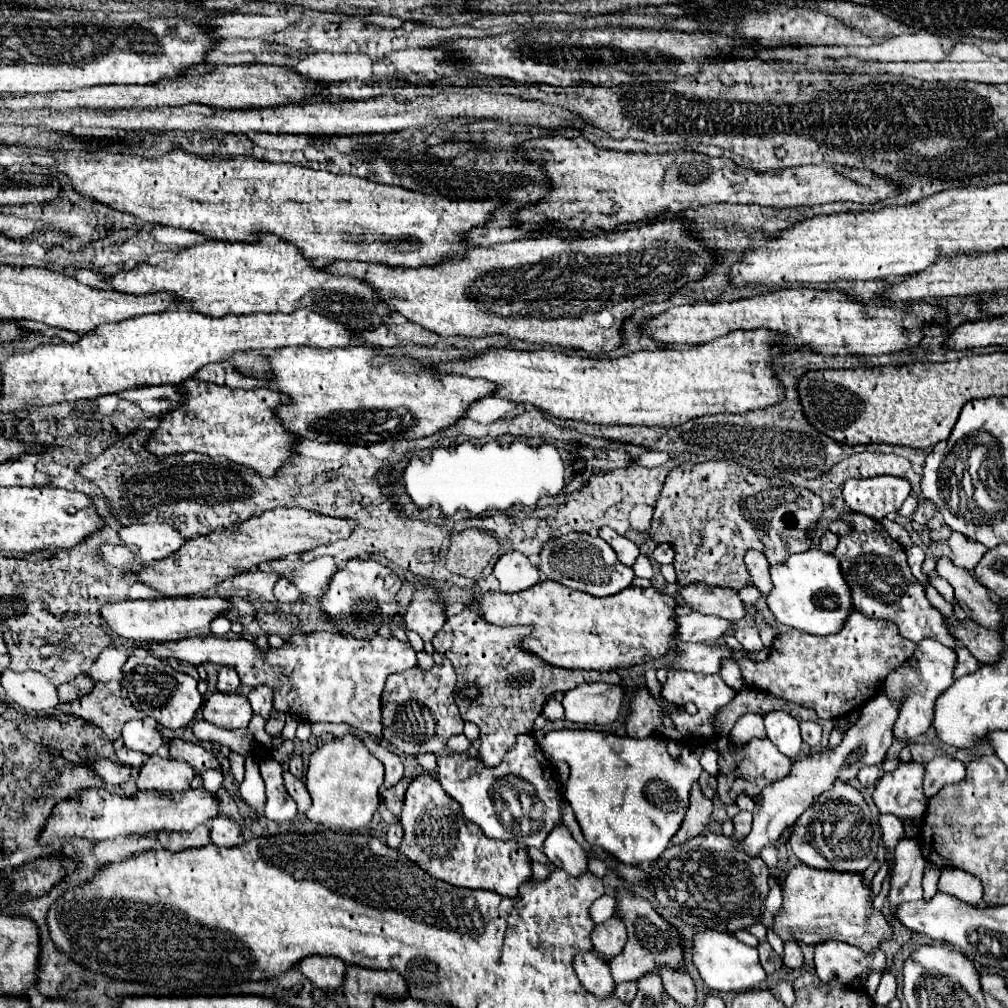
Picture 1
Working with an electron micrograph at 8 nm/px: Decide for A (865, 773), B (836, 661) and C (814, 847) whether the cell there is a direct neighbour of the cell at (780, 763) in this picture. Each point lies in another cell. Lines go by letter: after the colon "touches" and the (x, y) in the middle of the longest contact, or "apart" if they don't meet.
A: apart
B: apart
C: apart

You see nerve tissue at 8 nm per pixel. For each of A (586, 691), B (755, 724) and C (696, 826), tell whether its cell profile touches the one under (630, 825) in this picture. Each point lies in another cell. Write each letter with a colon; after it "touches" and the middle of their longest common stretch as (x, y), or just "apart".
A: touches (585, 726)
B: apart
C: touches (684, 814)

